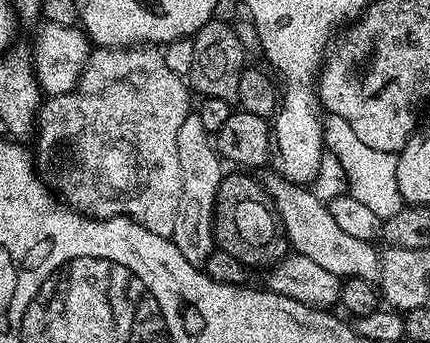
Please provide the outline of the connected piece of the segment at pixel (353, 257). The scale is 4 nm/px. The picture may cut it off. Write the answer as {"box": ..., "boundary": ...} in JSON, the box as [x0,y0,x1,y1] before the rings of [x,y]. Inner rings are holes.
{"box":[263,177,383,284],"boundary":[[[280,177],[264,180],[263,186],[269,192],[273,210],[285,230],[285,237],[294,252],[303,257],[309,257],[319,265],[319,269],[327,269],[327,273],[340,275],[342,280],[362,279],[376,284],[381,278],[383,255],[380,250],[373,248],[374,244],[367,239],[351,237],[331,217],[328,206],[320,203],[312,190],[304,186],[291,184]]]}

